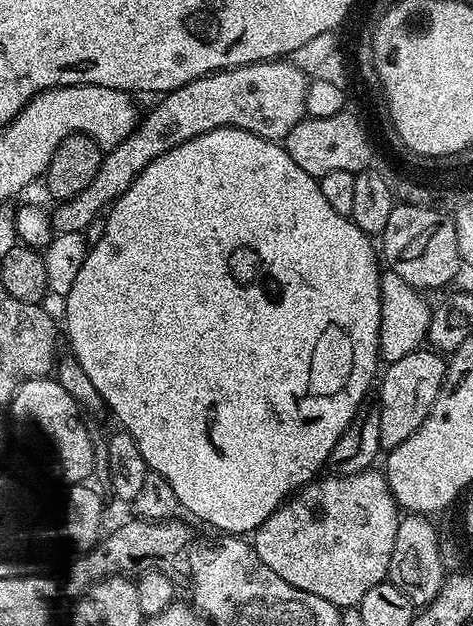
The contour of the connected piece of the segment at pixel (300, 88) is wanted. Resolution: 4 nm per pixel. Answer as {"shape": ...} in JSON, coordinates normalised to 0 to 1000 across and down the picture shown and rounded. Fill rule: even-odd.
{"shape":[[[562,97],[524,101],[520,107],[488,107],[474,113],[452,113],[378,142],[342,150],[334,157],[340,160],[309,184],[304,179],[302,188],[277,212],[277,219],[268,219],[268,225],[260,225],[260,232],[252,232],[216,252],[214,268],[201,289],[192,289],[192,296],[184,302],[175,302],[175,308],[118,326],[121,339],[112,337],[108,343],[114,371],[118,374],[175,372],[184,366],[184,359],[192,359],[192,353],[201,353],[201,347],[216,343],[224,332],[237,327],[277,296],[277,289],[285,289],[285,283],[294,283],[294,276],[302,276],[302,270],[311,270],[311,264],[319,264],[319,257],[328,257],[328,251],[353,244],[353,238],[370,238],[370,232],[387,232],[387,225],[404,225],[404,219],[446,212],[446,206],[503,203],[522,206],[558,222],[600,225],[607,212],[615,212],[615,206],[624,206],[624,200],[632,200],[632,193],[647,188],[653,134],[655,128],[649,120],[632,112],[619,99]]]}

